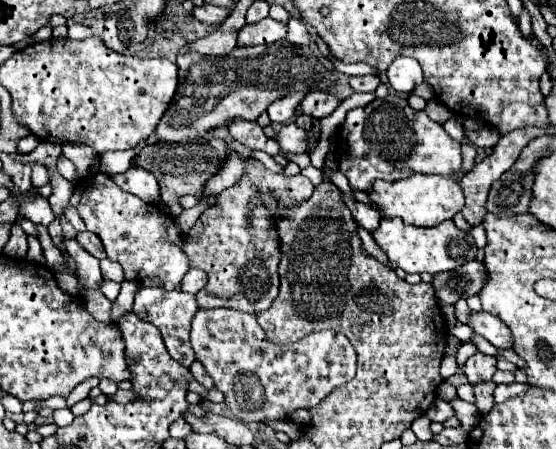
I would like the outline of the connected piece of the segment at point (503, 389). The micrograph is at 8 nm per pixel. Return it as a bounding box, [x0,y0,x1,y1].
[494,382,530,402]

